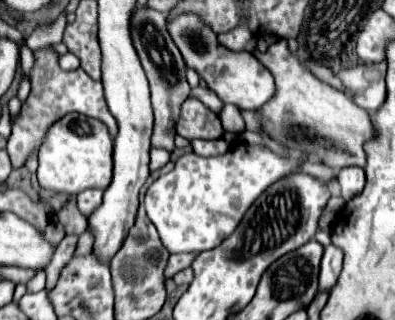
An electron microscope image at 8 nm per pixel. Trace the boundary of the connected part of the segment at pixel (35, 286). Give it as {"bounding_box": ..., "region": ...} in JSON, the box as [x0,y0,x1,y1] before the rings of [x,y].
{"bounding_box":[27,270,47,292],"region":[[[39,270],[39,272],[27,282],[27,292],[41,292],[41,290],[45,290],[45,280],[47,280],[45,272]]]}

